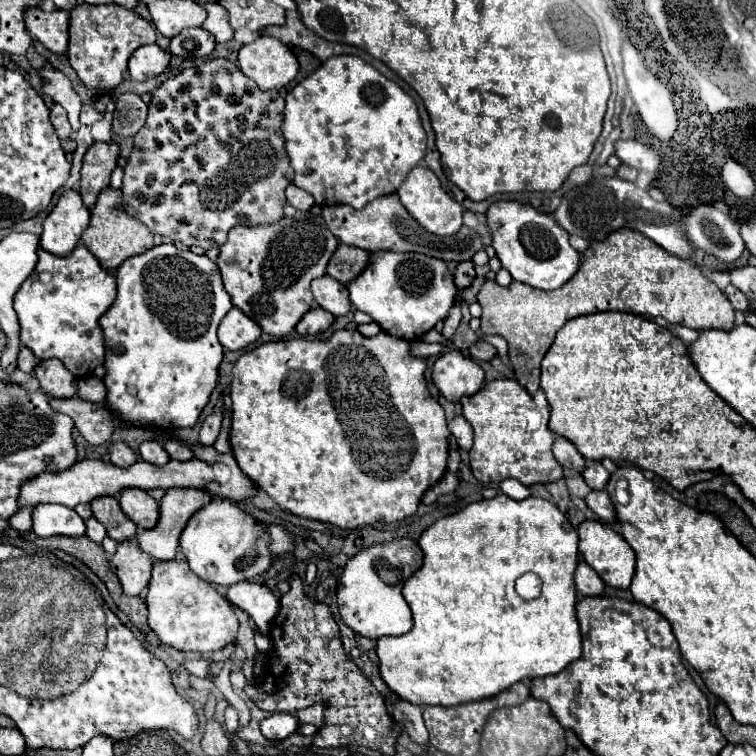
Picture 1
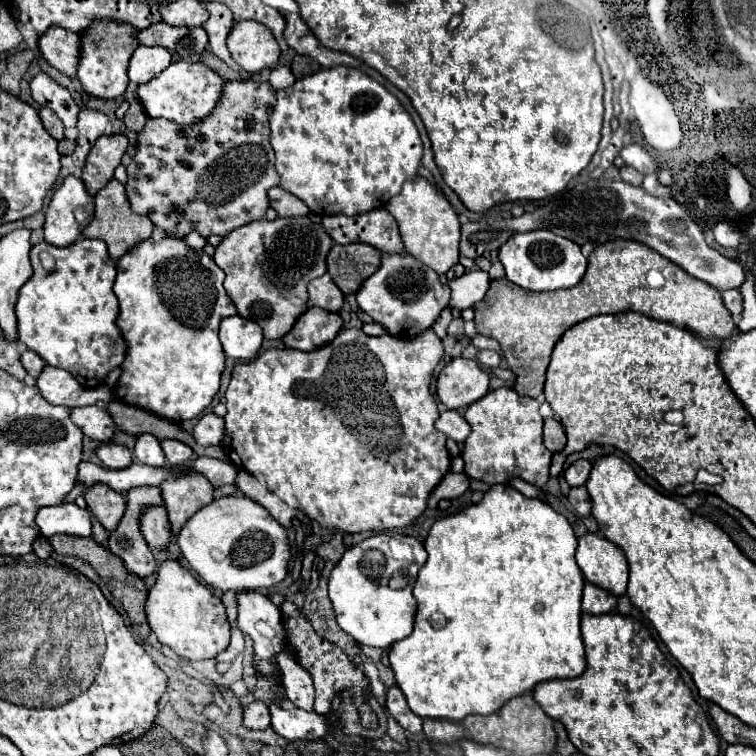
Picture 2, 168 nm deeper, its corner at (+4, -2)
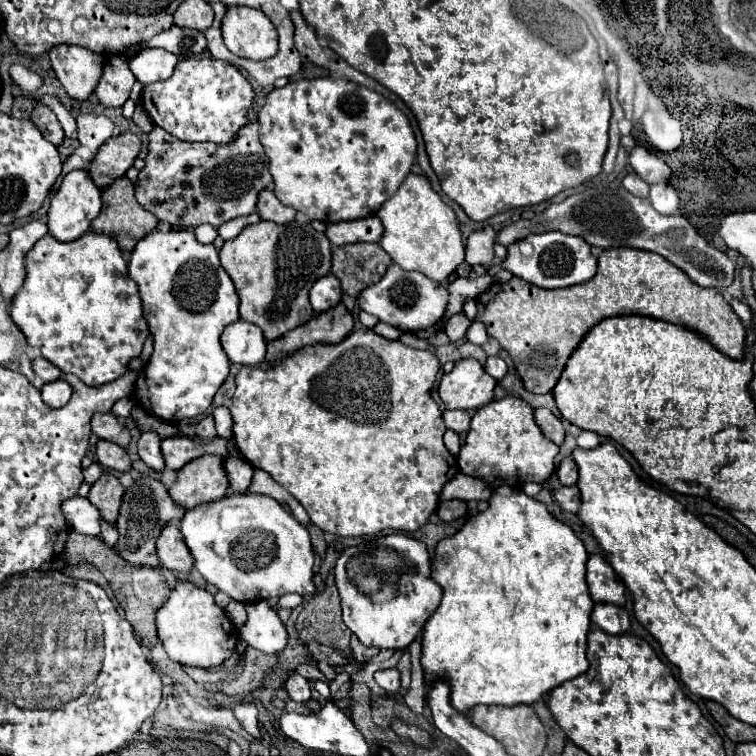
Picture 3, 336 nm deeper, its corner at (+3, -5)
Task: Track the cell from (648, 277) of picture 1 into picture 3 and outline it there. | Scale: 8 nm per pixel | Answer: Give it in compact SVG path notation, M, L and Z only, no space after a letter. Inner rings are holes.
M617 247L617 249L605 249L599 255L599 267L593 279L589 279L585 285L573 285L573 287L559 289L543 289L529 285L527 281L521 281L519 277L511 277L509 283L493 283L491 289L487 289L477 299L477 321L481 321L487 327L487 333L499 341L499 345L509 353L509 357L515 363L515 369L525 385L527 391L543 395L549 393L555 383L559 381L567 359L575 351L575 347L581 343L581 339L587 335L587 331L597 325L605 317L613 315L649 315L661 321L669 321L675 325L683 325L687 329L695 329L705 339L709 339L711 345L715 345L721 353L743 361L745 359L745 337L747 329L739 321L739 317L733 313L731 305L723 299L723 295L717 289L705 289L697 287L697 283L689 281L681 269L673 269L669 261L663 257L657 257L657 253L645 253L641 249L629 249L629 247Z

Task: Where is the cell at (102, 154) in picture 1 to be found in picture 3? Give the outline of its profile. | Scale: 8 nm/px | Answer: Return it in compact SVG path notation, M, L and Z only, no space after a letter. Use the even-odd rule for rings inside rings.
M121 133L101 145L91 163L89 175L99 189L105 189L117 177L125 175L141 151L141 139L133 133Z

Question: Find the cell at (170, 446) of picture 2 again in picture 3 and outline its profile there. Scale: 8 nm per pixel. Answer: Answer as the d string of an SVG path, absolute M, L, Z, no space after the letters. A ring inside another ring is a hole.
M175 435L175 437L163 439L161 449L163 449L165 465L167 465L169 469L173 469L173 471L179 471L179 469L181 469L183 465L187 465L191 459L201 457L201 455L205 455L205 453L211 453L213 445L209 445L209 443L199 443L199 441L189 439L189 437Z

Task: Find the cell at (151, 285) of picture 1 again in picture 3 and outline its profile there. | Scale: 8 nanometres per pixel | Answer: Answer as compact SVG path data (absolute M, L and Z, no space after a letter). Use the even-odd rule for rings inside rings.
M153 231L137 243L129 259L129 275L139 285L143 313L149 323L149 331L155 337L155 351L143 369L145 385L141 385L139 407L171 423L203 415L209 409L217 389L229 375L229 359L219 343L219 337L229 323L239 319L239 297L233 281L219 263L219 251L213 245L199 243L193 231Z

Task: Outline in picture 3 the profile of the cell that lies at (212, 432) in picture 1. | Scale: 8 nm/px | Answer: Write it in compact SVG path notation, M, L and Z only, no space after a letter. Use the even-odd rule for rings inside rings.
M211 415L203 417L199 423L197 423L197 437L205 439L205 441L211 441L217 437L217 431L215 431L215 421Z

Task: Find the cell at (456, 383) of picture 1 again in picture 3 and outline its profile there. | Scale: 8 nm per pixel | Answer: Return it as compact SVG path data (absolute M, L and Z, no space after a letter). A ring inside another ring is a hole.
M461 359L451 373L445 373L439 385L439 397L445 409L477 411L493 401L493 389L497 381L485 373L477 359Z

